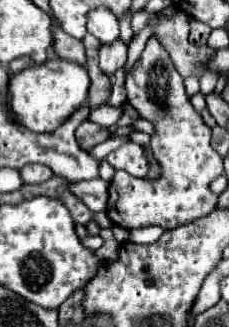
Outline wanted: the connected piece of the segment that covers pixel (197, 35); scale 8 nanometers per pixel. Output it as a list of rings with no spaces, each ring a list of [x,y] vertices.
[[[192,19],[190,22],[189,41],[192,44],[202,46],[206,45],[210,35],[210,27],[200,21]]]

